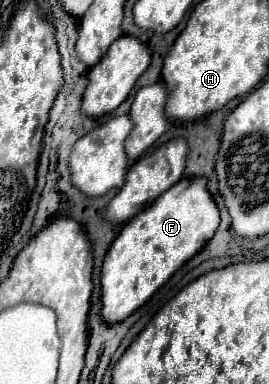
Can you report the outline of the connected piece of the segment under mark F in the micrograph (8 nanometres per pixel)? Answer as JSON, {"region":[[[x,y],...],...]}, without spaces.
{"region":[[[202,177],[180,179],[158,201],[132,217],[110,245],[102,265],[102,319],[118,323],[130,317],[210,241],[218,223],[218,207]]]}

